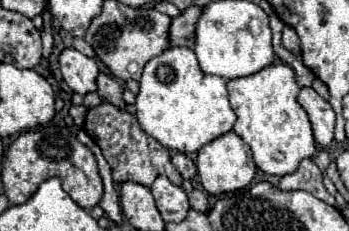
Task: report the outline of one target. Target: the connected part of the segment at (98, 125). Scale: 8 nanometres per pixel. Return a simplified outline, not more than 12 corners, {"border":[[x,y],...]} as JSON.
{"border":[[113,104],[87,110],[83,130],[115,184],[183,186],[169,150]]}

